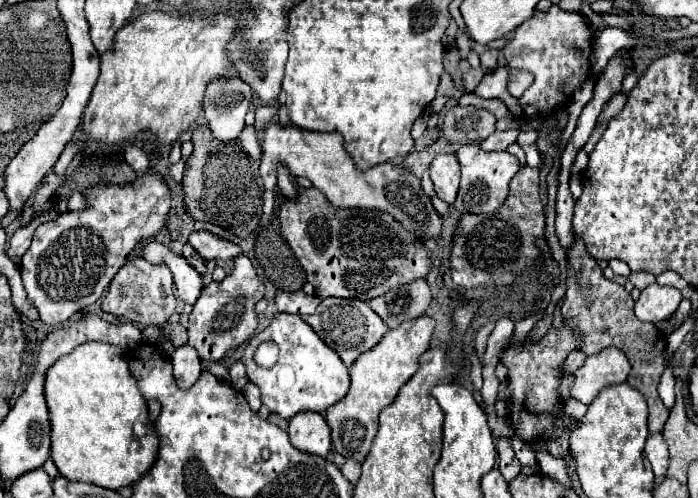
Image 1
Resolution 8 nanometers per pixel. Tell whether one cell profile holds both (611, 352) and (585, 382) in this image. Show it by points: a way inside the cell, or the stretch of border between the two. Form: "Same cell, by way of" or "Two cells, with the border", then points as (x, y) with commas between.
Same cell, by way of (602, 366)

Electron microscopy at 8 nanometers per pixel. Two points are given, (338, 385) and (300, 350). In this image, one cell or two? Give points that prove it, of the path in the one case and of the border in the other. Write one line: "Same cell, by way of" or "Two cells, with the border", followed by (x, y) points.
Same cell, by way of (337, 386)

